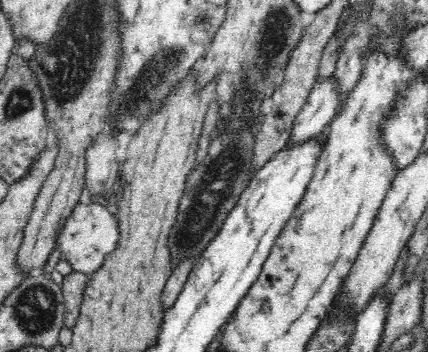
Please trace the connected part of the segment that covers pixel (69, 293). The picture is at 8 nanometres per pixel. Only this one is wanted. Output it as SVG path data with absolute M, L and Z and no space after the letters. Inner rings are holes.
M73 271L71 274L65 275L62 285L64 299L66 299L64 324L70 329L76 324L81 314L84 296L86 296L90 282L92 282L91 274Z

